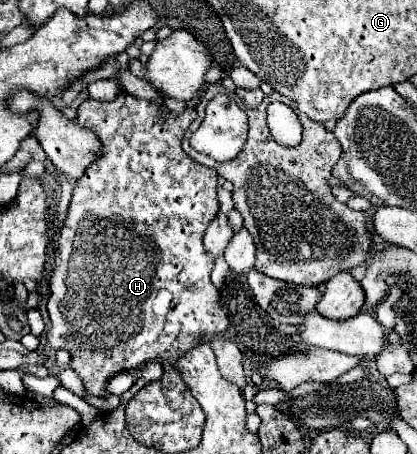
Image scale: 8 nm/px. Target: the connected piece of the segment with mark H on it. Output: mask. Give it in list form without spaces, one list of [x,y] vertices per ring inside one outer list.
[[[118,93],[118,97],[114,101],[94,101],[94,99],[86,99],[80,107],[78,107],[78,117],[76,121],[88,129],[92,129],[98,139],[100,139],[100,153],[98,159],[84,171],[84,175],[76,181],[74,185],[74,195],[68,207],[68,215],[64,221],[64,227],[60,231],[60,239],[56,243],[56,265],[50,277],[50,299],[48,299],[48,313],[50,313],[50,329],[46,333],[48,345],[58,351],[58,349],[66,349],[70,353],[70,367],[82,377],[84,387],[90,395],[94,397],[106,397],[106,379],[114,377],[116,373],[122,371],[132,371],[136,367],[140,367],[142,363],[154,361],[158,359],[164,365],[164,371],[168,375],[176,375],[178,373],[178,359],[194,349],[202,339],[206,337],[214,337],[218,333],[222,333],[228,327],[228,317],[224,311],[220,311],[220,293],[216,291],[216,287],[210,283],[210,271],[214,267],[214,259],[206,255],[206,249],[202,245],[202,237],[206,227],[210,225],[210,221],[218,215],[218,197],[216,197],[216,179],[218,179],[218,171],[216,169],[208,169],[202,167],[200,163],[196,163],[194,159],[190,159],[184,151],[182,151],[182,139],[186,129],[190,127],[190,123],[196,119],[196,111],[194,109],[186,109],[182,115],[170,115],[164,123],[160,121],[160,105],[144,101],[144,99],[136,99],[128,93]]]

